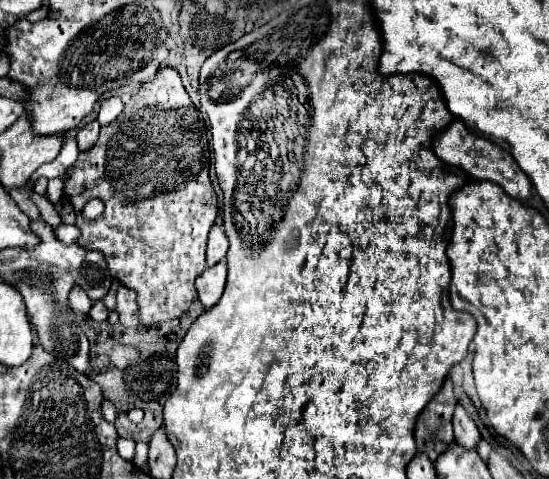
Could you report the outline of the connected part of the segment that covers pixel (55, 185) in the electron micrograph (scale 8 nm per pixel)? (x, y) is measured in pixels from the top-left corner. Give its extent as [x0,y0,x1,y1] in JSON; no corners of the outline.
[46,178,64,203]

